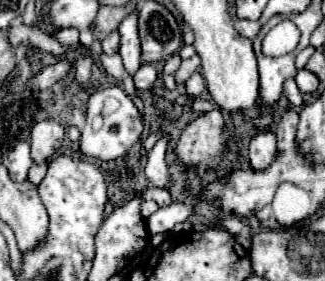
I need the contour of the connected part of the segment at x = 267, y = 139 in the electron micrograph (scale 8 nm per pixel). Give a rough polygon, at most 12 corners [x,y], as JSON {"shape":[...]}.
{"shape":[[257,132],[249,144],[251,168],[263,172],[275,160],[275,134]]}

